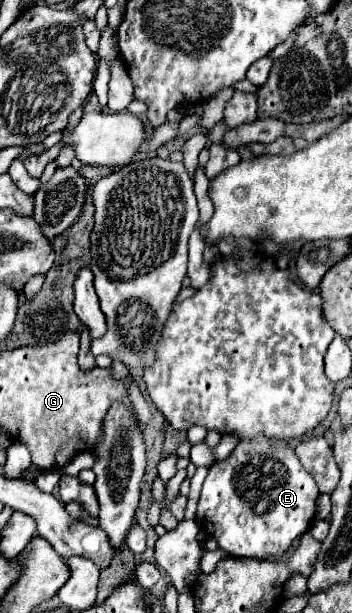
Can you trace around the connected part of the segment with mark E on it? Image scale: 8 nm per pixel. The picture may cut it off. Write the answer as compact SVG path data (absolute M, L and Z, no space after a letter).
M258 435L256 439L240 441L228 459L216 461L210 467L202 485L196 523L208 537L214 537L218 541L220 549L232 557L278 559L290 549L292 541L310 527L318 493L320 491L316 487L316 481L302 469L294 449L288 443Z

